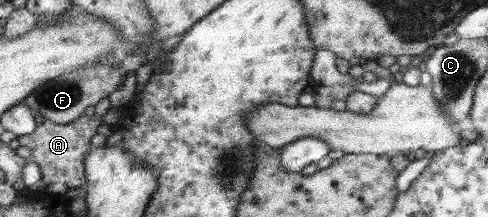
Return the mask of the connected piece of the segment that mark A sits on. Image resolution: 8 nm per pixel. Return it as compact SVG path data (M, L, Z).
M100 111L93 115L82 114L76 121L64 125L56 125L48 119L36 126L30 135L17 136L19 145L28 147L30 154L26 161L34 163L40 171L41 182L44 184L62 183L69 189L85 185L84 153L90 149L90 137L96 133L96 127L102 124Z

